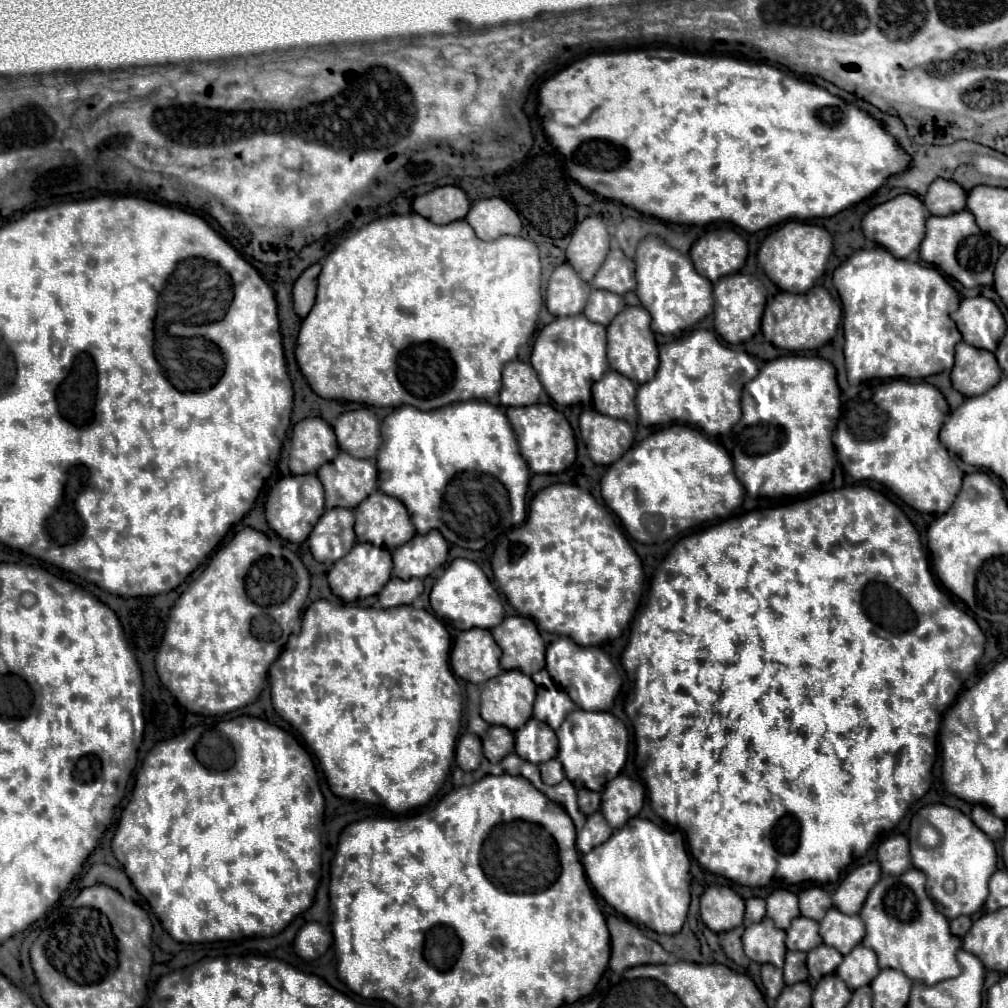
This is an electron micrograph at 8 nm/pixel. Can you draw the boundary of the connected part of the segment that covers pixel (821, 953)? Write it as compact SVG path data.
M821 944L819 948L813 948L807 954L807 968L809 968L811 978L821 980L825 974L833 974L835 968L841 964L841 960L843 960L843 956L827 944Z

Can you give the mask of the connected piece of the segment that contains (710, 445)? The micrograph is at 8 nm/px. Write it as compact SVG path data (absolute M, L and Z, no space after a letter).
M671 424L667 428L655 430L609 466L601 478L601 496L605 504L621 518L623 528L631 538L643 544L663 544L665 540L677 536L677 532L693 528L705 520L713 520L717 516L727 518L743 502L745 488L735 478L733 462L719 442L707 438L693 426Z

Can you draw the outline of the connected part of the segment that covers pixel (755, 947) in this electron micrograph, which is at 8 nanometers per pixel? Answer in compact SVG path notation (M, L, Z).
M763 918L759 924L749 924L743 932L745 956L757 964L783 966L785 960L785 932L771 924L771 918Z

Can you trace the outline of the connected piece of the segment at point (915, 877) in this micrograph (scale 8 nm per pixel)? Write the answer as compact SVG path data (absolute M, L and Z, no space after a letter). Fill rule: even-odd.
M909 868L901 876L883 876L869 892L859 916L867 928L863 944L875 950L879 968L901 970L907 978L923 984L937 984L959 976L961 968L955 954L961 948L961 938L951 934L949 920L927 896L925 876L917 868Z

